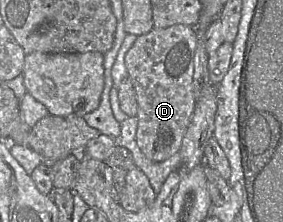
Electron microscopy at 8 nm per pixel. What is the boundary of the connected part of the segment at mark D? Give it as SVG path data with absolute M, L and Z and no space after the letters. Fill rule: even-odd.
M177 24L162 29L153 28L137 36L126 53L125 67L137 101L136 142L151 161L165 161L180 149L195 106L193 72L196 44L196 28Z

